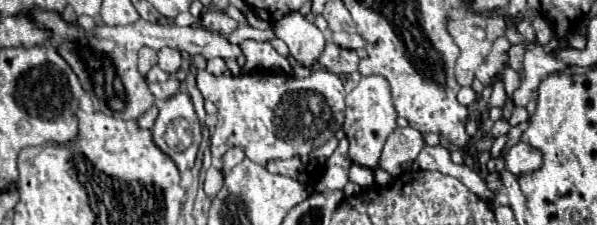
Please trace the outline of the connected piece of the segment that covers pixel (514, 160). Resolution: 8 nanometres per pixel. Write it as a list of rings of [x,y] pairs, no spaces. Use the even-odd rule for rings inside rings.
[[[518,142],[512,148],[508,148],[504,160],[506,160],[506,168],[514,176],[532,172],[532,168],[540,168],[540,152],[536,152],[536,148],[528,148],[528,144],[524,142]]]

